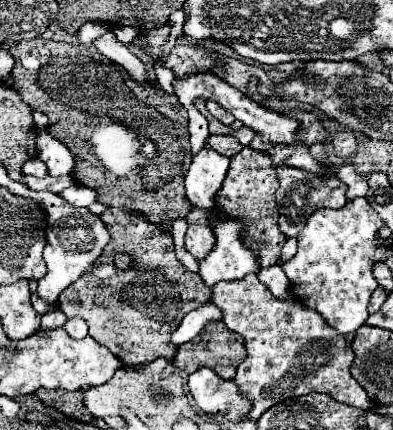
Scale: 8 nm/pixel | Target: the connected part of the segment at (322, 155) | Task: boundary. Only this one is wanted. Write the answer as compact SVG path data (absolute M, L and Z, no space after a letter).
M313 144L309 148L309 152L313 154L313 158L323 166L323 174L315 174L315 172L307 172L295 166L277 166L277 178L279 178L279 190L277 190L277 208L279 208L279 228L285 236L297 236L301 226L305 226L309 214L313 214L319 208L341 208L345 206L345 190L347 184L343 184L337 174L335 174L335 166L327 166L327 152L325 152L325 144Z

